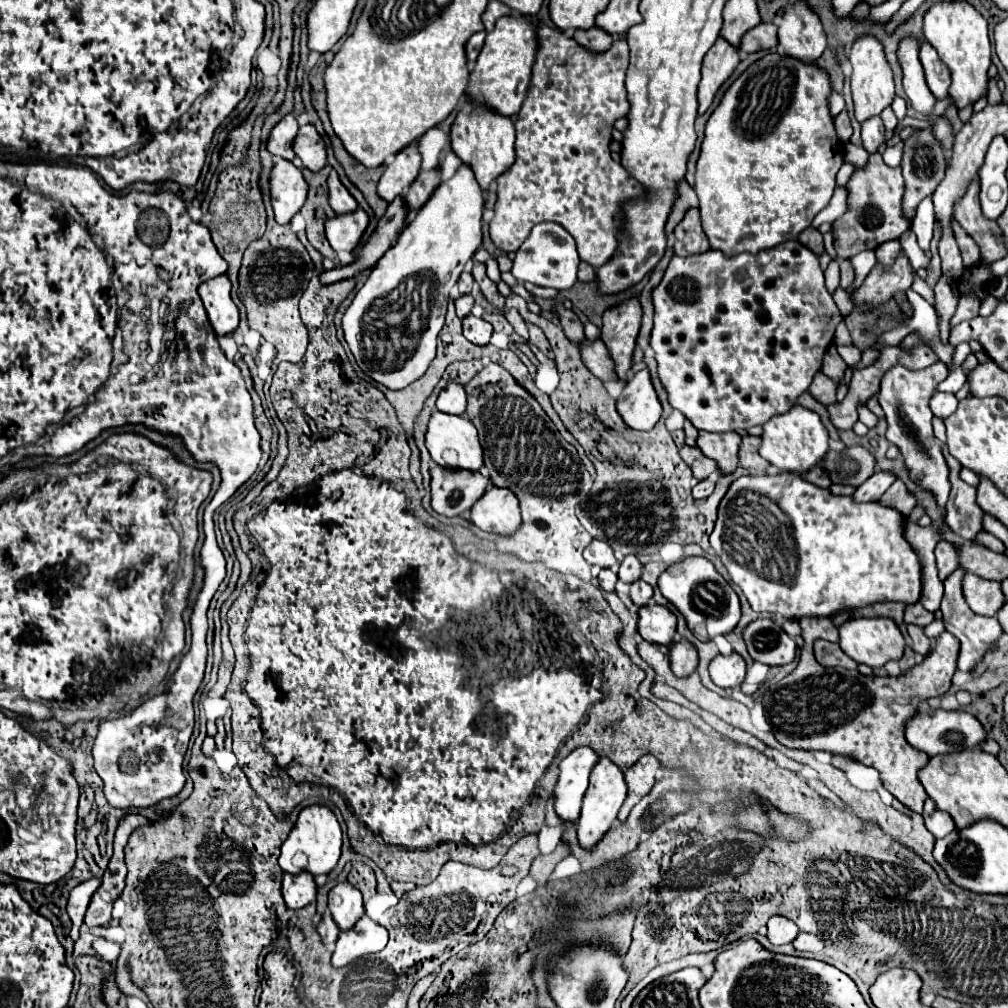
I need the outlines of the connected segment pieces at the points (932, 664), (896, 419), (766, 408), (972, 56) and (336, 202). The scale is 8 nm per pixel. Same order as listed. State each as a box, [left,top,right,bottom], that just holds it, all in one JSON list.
[[762,617,960,813],[878,360,950,519],[650,241,842,433],[924,1,990,109],[328,171,358,215]]

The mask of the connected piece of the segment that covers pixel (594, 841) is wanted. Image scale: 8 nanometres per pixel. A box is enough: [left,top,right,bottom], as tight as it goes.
[576,759,626,851]

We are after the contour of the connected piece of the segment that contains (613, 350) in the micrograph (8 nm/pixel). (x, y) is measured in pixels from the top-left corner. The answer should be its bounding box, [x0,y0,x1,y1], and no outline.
[600,299,642,383]

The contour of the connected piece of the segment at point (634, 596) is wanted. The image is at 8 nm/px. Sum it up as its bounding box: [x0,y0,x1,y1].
[630,579,652,607]

